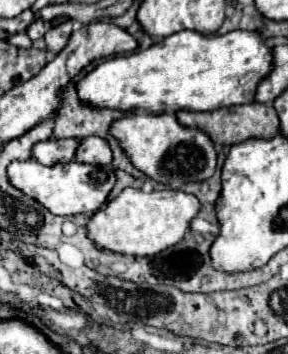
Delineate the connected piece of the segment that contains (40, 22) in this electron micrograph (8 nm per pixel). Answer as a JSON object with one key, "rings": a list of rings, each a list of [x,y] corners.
{"rings":[[[37,18],[37,20],[33,20],[31,26],[27,28],[27,36],[29,36],[31,40],[37,40],[37,38],[41,38],[49,28],[51,28],[51,22],[49,22],[49,20]]]}

